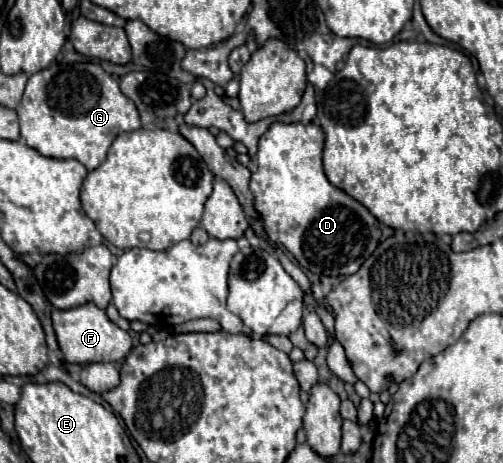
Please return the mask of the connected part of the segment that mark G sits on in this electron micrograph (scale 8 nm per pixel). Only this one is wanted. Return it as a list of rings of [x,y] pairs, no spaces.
[[[54,62],[46,70],[32,74],[28,78],[16,114],[20,120],[20,136],[24,144],[28,144],[30,148],[38,150],[42,156],[48,158],[74,158],[82,162],[88,172],[92,172],[104,162],[106,152],[118,134],[134,132],[140,128],[140,116],[134,102],[126,98],[120,92],[118,82],[110,74],[106,74],[100,64],[94,62],[80,62],[80,76],[78,76],[78,66],[60,64],[60,62]]]

